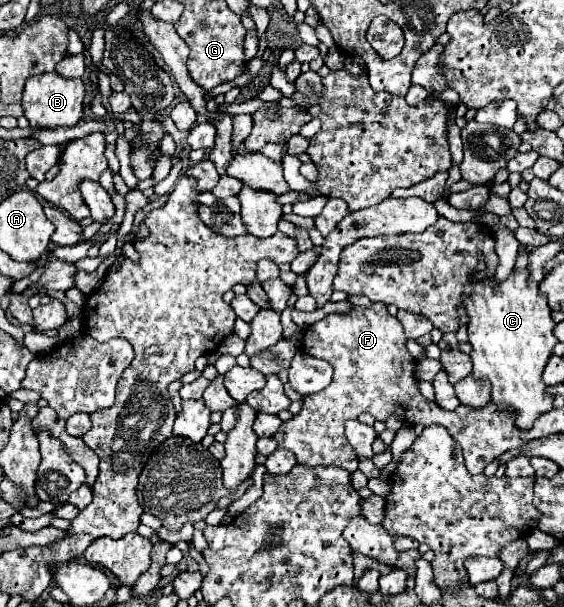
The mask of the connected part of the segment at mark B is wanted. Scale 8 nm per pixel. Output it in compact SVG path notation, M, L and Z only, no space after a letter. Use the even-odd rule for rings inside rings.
M44 72L30 76L22 92L22 108L30 126L58 128L58 126L76 126L82 120L82 100L84 84L80 78L62 78L58 72Z

